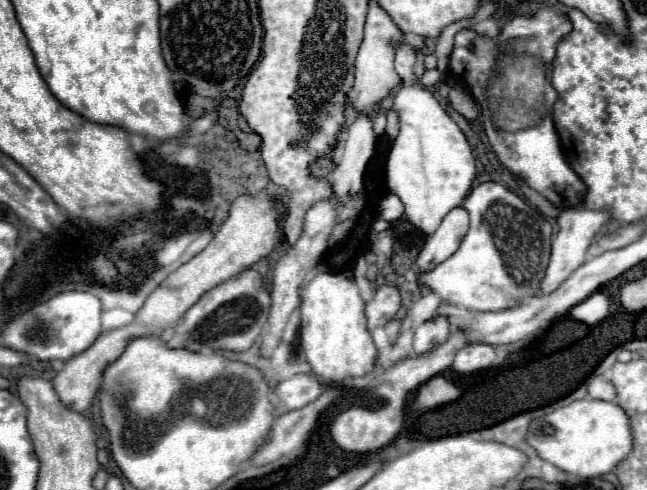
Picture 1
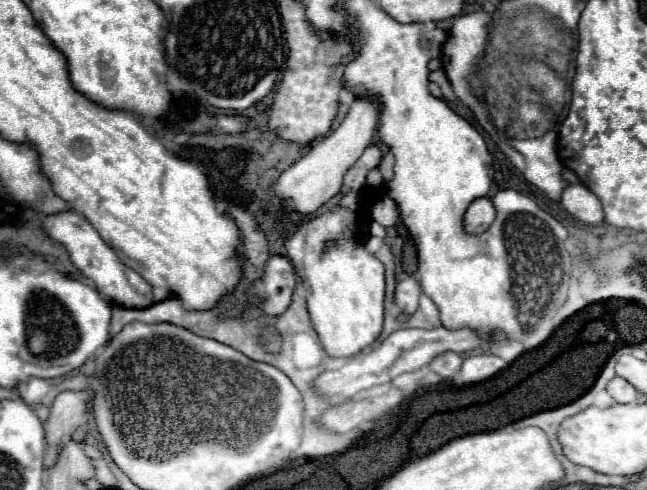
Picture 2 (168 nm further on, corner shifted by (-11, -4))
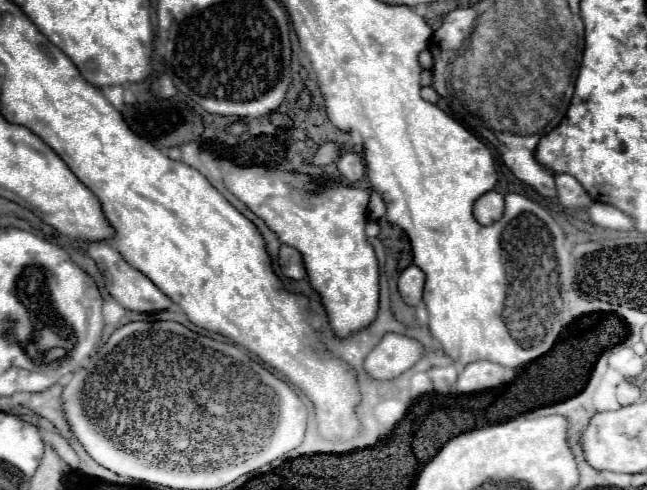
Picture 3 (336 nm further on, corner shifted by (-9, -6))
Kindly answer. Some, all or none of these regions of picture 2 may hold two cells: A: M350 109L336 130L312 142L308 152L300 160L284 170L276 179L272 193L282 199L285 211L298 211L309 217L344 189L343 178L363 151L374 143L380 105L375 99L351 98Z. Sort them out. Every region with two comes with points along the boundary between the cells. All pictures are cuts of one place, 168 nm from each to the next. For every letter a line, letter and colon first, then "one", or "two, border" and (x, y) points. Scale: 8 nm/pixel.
A: one

